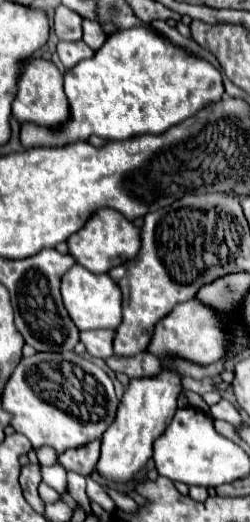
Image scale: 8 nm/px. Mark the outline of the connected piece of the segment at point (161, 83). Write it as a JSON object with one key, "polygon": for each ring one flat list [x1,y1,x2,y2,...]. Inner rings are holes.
{"polygon":[[131,27,109,35,91,59,79,61,75,67,67,69,63,79,65,95,71,105,69,123,59,131,23,125,21,143,25,147,65,145,71,141,85,141,89,135,115,141,147,133,159,135,187,117,193,117,207,103,219,101,223,95,219,69,171,45,147,27]]}

